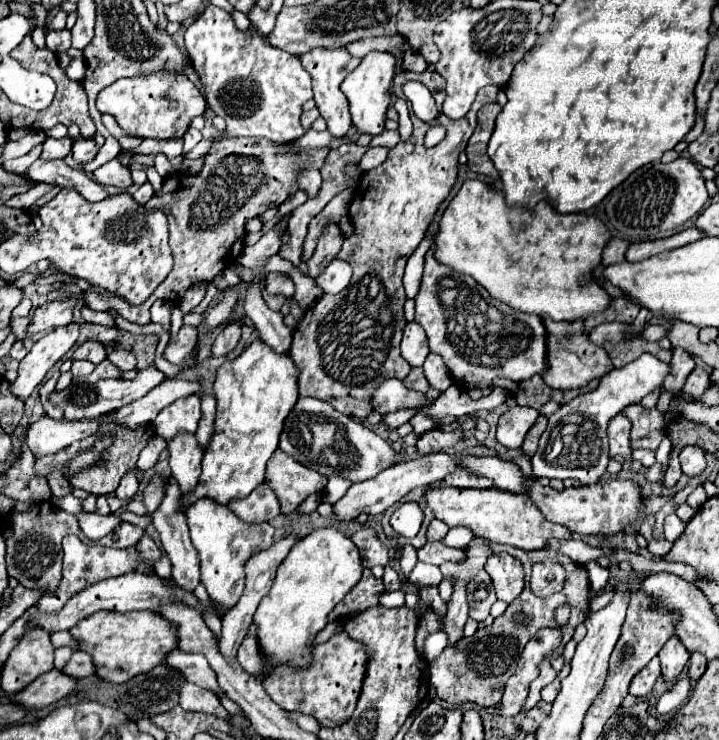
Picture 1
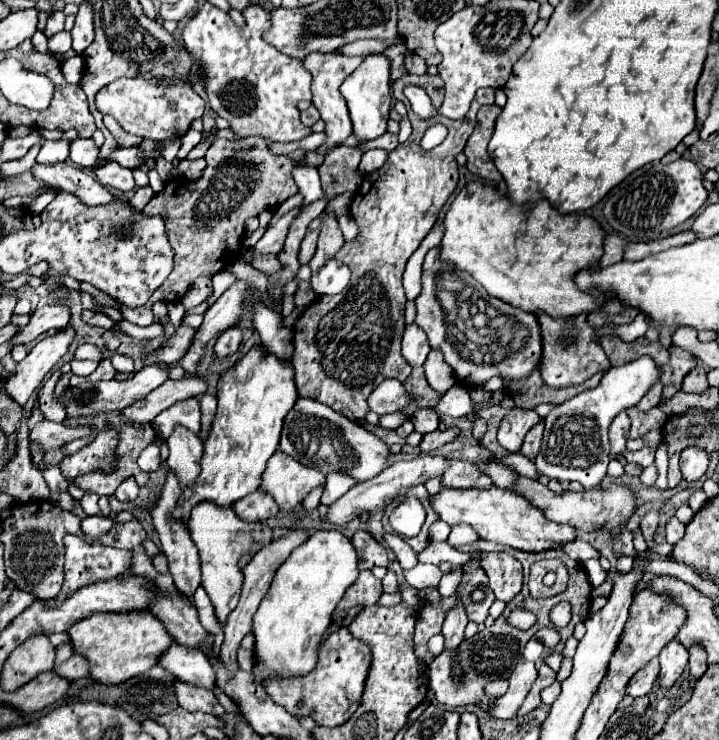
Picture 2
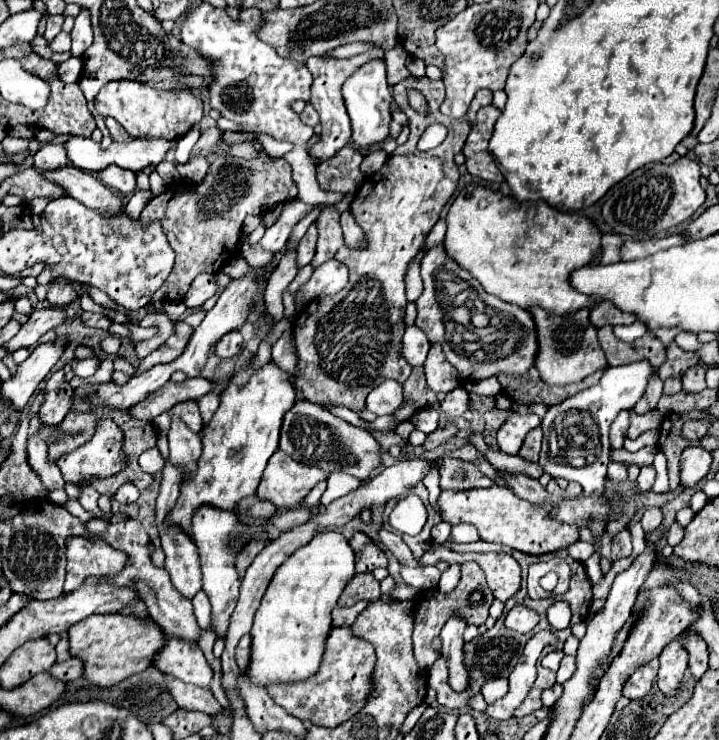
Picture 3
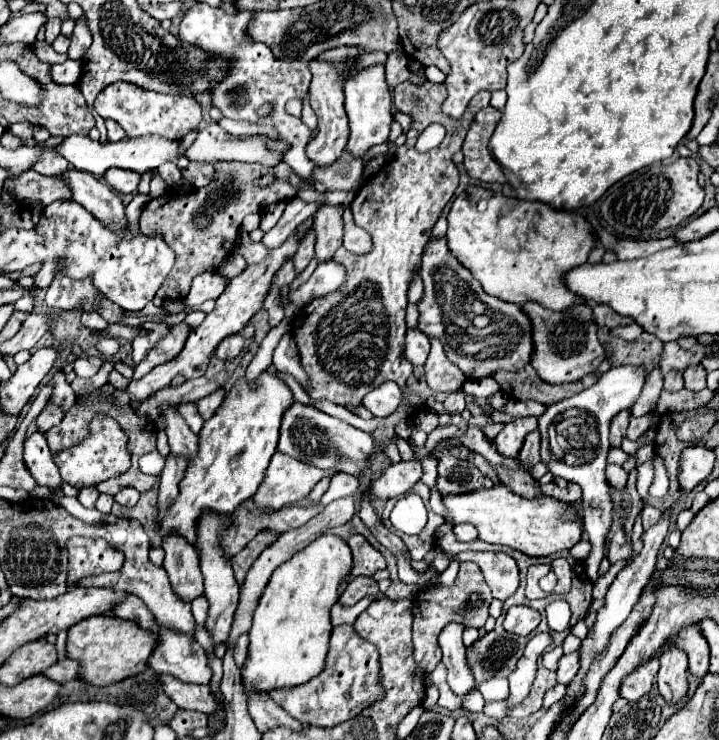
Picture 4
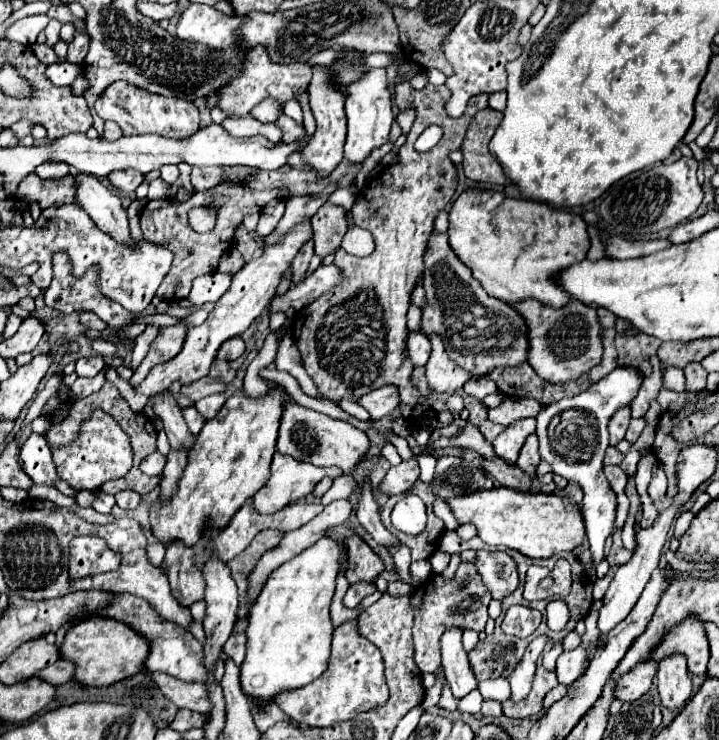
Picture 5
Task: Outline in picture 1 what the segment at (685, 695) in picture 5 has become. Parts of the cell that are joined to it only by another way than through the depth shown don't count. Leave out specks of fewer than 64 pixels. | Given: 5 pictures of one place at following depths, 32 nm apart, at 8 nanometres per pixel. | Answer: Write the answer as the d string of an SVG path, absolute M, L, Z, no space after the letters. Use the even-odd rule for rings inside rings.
M676 636L670 638L670 642L666 642L666 644L662 646L658 658L660 658L664 682L672 684L672 682L680 676L680 672L684 670L686 662L688 662L688 656L690 656L688 650L682 646L682 642L680 642Z

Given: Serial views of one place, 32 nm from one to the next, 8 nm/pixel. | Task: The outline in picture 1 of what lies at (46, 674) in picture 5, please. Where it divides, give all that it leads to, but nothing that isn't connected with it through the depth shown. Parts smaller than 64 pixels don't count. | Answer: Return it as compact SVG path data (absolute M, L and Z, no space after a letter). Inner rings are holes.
M74 652L72 658L64 664L62 668L64 674L70 674L72 678L86 678L90 674L94 674L94 664L92 664L92 658L86 654L86 652Z

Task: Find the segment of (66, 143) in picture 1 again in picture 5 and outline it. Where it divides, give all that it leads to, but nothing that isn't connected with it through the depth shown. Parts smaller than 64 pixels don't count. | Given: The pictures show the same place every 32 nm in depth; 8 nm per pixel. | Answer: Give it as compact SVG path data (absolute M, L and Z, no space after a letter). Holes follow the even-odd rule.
M46 162L44 166L36 168L36 174L42 180L60 180L60 178L64 178L64 176L70 174L70 166L56 164L56 162Z

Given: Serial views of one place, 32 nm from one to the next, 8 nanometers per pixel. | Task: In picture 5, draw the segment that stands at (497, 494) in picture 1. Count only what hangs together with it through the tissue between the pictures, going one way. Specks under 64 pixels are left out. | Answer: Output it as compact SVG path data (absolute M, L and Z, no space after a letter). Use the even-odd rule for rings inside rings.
M510 488L478 490L474 494L448 500L460 524L474 524L478 536L490 546L506 546L528 558L552 558L558 552L574 550L584 544L586 528L580 504L554 494L522 494Z

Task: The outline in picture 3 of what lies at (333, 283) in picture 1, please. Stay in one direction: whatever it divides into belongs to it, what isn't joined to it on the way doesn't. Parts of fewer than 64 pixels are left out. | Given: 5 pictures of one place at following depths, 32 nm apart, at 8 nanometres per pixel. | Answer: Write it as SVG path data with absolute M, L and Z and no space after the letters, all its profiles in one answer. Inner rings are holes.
M328 260L318 266L312 278L294 294L294 302L308 302L318 296L336 294L348 282L348 268L338 260Z

